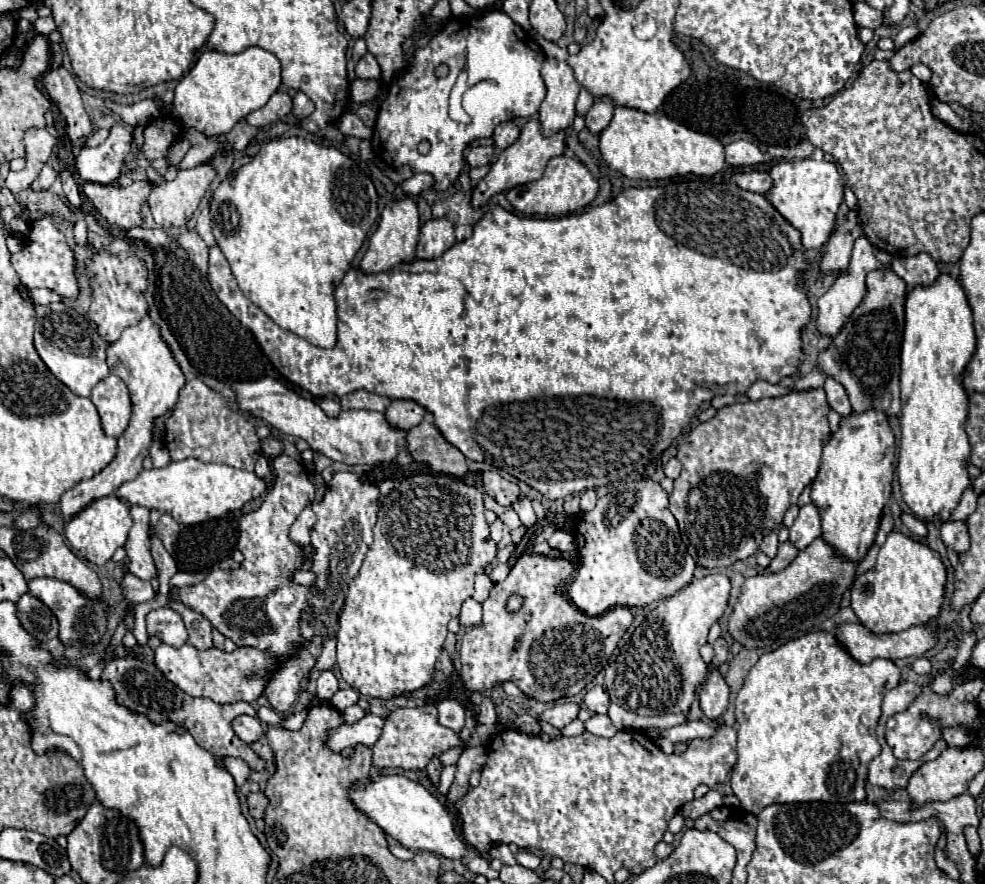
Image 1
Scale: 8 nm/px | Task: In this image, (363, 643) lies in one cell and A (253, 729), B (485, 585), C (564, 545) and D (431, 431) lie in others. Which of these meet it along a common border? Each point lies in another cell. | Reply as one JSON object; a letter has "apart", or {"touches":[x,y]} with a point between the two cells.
{"A":"apart","B":{"touches":[474,580]},"C":"apart","D":{"touches":[447,473]}}

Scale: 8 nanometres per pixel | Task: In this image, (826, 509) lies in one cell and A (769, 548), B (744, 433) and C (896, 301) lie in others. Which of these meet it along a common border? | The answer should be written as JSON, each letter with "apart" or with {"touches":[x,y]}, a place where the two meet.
{"A":"apart","B":{"touches":[821,458]},"C":{"touches":[871,409]}}

